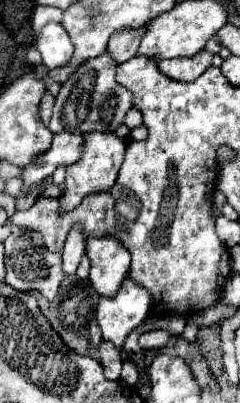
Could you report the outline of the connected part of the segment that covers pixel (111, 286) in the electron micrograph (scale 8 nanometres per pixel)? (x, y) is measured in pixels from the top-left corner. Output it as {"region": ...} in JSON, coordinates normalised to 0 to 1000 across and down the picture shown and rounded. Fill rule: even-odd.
{"region":[[[375,593],[358,603],[358,633],[383,658],[375,702],[408,732],[475,737],[542,672],[542,628],[508,603],[475,603],[475,593]]]}

